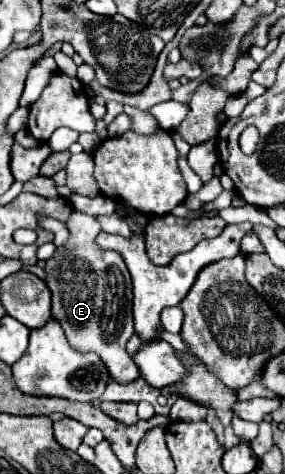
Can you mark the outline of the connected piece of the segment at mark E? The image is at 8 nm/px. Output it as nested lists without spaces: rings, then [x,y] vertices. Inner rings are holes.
[[[73,212],[67,228],[67,244],[57,248],[57,252],[47,260],[45,266],[45,282],[53,296],[53,318],[63,326],[71,348],[97,354],[117,384],[129,384],[141,374],[125,350],[125,344],[133,334],[133,292],[127,266],[123,258],[119,258],[119,254],[109,254],[95,246],[95,236],[101,232],[97,218]],[[107,284],[109,300],[105,310]]]

